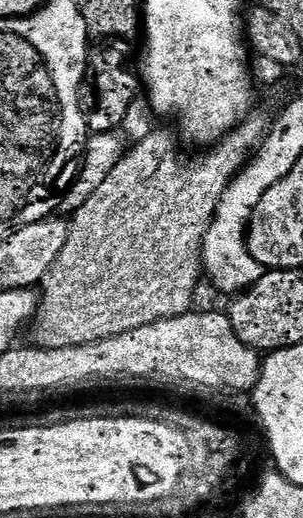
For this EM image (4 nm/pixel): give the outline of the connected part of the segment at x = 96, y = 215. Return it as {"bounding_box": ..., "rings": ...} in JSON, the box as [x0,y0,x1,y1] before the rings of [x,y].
{"bounding_box":[33,113,268,347],"rings":[[[258,113],[252,114],[196,159],[183,159],[175,144],[176,136],[161,129],[155,129],[149,137],[134,144],[117,169],[93,192],[93,197],[70,216],[71,232],[65,249],[61,249],[61,257],[53,261],[41,284],[41,298],[33,320],[34,342],[40,347],[77,347],[192,310],[199,275],[201,279],[204,274],[205,233],[225,189],[259,150],[268,130],[268,120],[263,120]]]}

